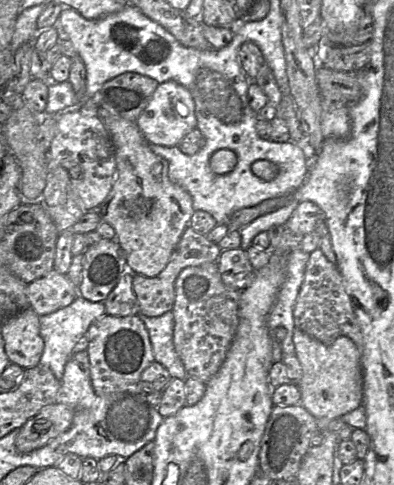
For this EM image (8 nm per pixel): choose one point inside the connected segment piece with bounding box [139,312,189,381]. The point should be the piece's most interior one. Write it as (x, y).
(161, 329)

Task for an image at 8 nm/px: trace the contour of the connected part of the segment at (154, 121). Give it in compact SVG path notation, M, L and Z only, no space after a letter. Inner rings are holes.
M176 81L160 83L136 123L149 144L178 146L186 134L197 128L193 96L186 87Z

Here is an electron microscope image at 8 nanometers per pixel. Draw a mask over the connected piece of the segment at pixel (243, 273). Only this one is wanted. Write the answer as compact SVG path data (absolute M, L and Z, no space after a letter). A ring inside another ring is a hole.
M244 249L221 251L217 263L222 281L234 290L243 291L254 281L256 271Z

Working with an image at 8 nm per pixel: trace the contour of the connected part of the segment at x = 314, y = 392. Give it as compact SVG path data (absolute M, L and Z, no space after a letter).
M294 327L295 355L302 369L298 385L300 404L316 418L341 418L363 406L363 378L361 354L353 340L340 336L329 344L322 343Z

